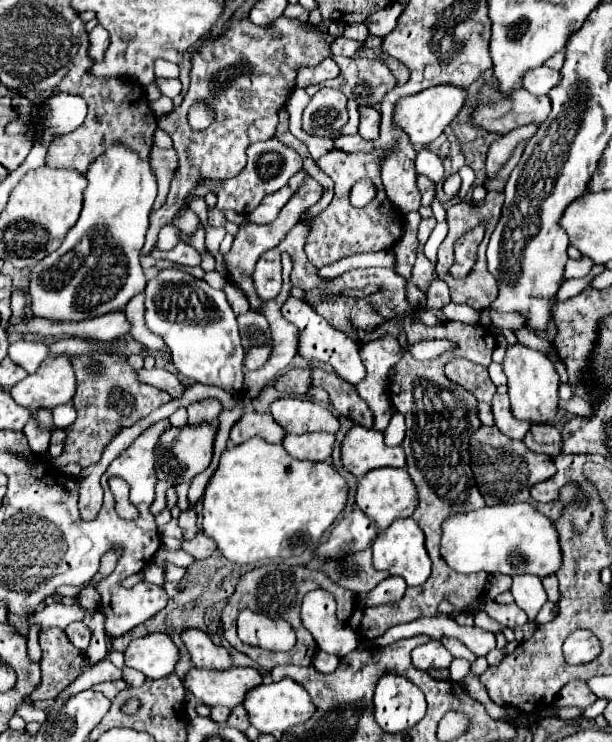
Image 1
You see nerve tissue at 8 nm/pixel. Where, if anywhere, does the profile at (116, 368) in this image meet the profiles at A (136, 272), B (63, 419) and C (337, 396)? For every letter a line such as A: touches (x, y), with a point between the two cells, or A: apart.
A: apart
B: touches (75, 415)
C: apart

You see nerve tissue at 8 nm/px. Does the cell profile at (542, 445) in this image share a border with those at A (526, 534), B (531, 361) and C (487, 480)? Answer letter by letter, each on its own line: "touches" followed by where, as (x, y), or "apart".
A: apart
B: touches (542, 422)
C: touches (535, 451)

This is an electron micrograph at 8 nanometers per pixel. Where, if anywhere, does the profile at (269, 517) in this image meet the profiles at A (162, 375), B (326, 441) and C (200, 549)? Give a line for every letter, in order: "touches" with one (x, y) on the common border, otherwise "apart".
A: apart
B: touches (302, 459)
C: touches (212, 539)

